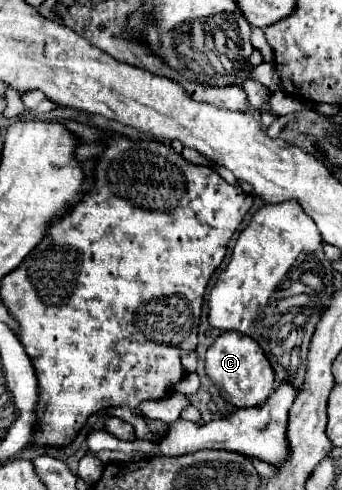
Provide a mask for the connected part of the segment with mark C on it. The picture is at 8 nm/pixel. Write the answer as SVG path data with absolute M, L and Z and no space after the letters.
M222 333L206 351L204 357L206 377L216 385L220 397L238 409L250 409L262 405L270 393L274 393L274 371L266 355L262 353L256 341L250 337L242 337L240 333Z

